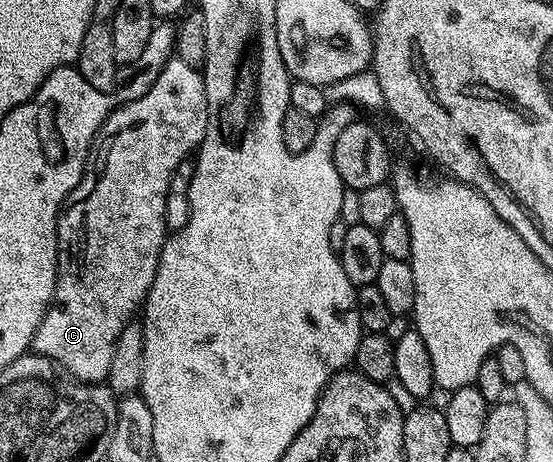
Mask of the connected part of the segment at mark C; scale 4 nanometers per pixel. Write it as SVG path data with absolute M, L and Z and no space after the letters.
M174 56L168 61L166 68L162 68L158 80L154 80L154 84L150 88L150 92L146 92L146 96L138 96L138 100L125 102L113 109L111 116L104 121L104 127L99 133L98 146L101 146L101 150L97 149L91 155L90 168L85 169L84 177L68 193L68 199L60 207L60 215L56 217L56 287L52 293L52 303L42 316L42 324L38 324L38 328L34 332L31 349L35 353L54 360L57 366L63 368L80 382L100 384L107 379L110 372L110 359L114 356L114 344L118 340L118 332L122 332L122 328L126 328L126 324L133 321L135 314L132 313L135 310L137 313L143 307L144 299L148 297L148 290L154 284L154 276L158 268L160 253L164 247L164 240L169 233L166 224L166 196L170 188L170 180L180 161L200 149L200 142L204 138L207 123L208 97L204 87L204 75L197 67L186 64L186 60Z

